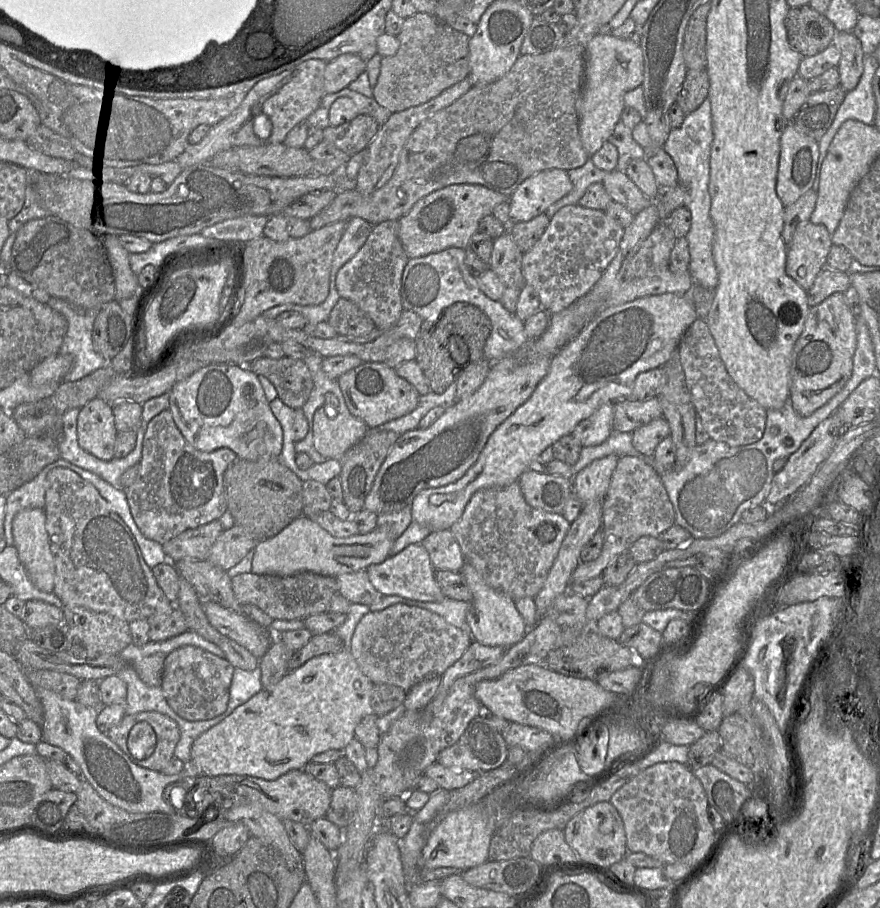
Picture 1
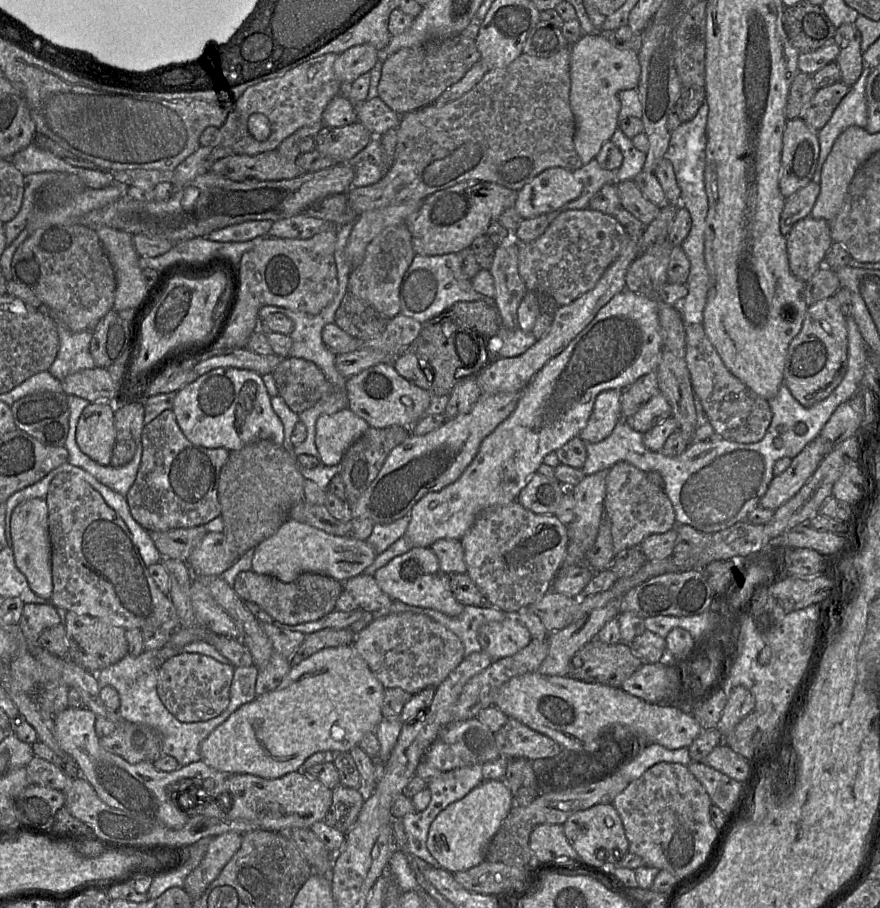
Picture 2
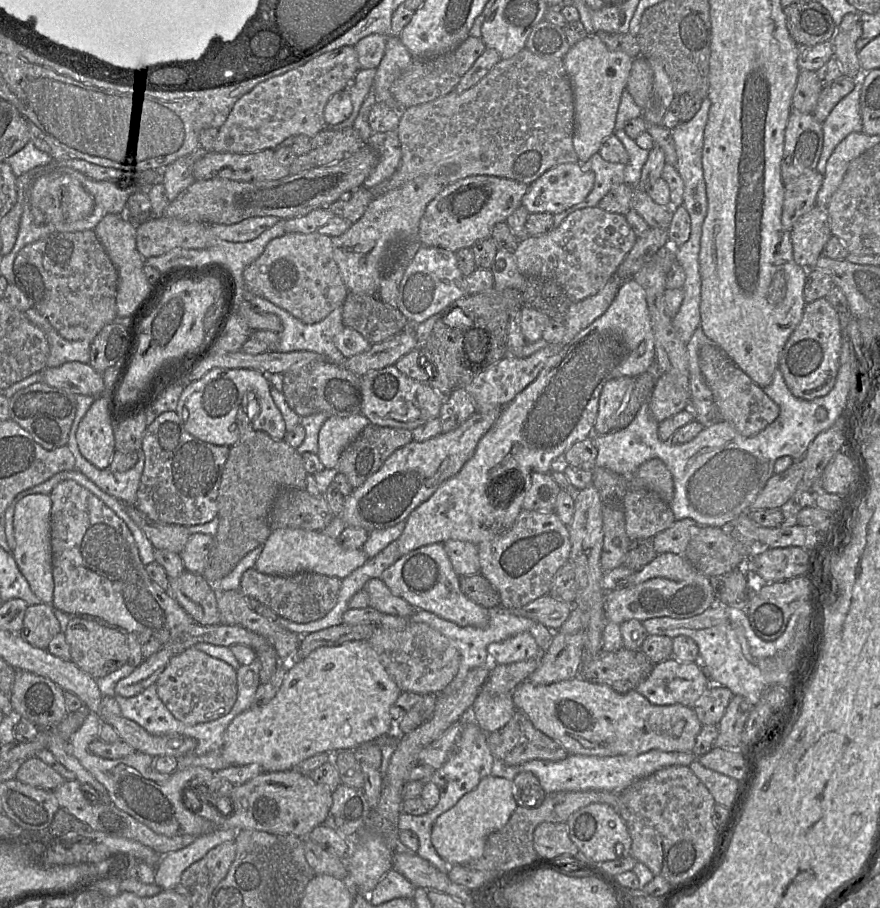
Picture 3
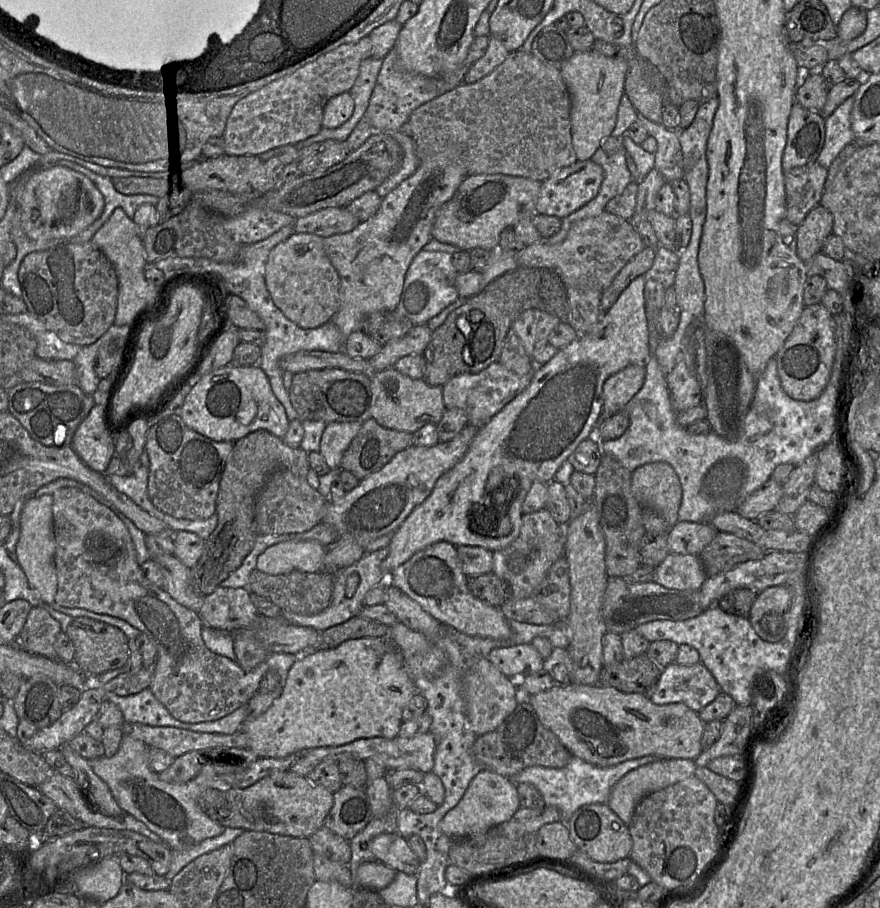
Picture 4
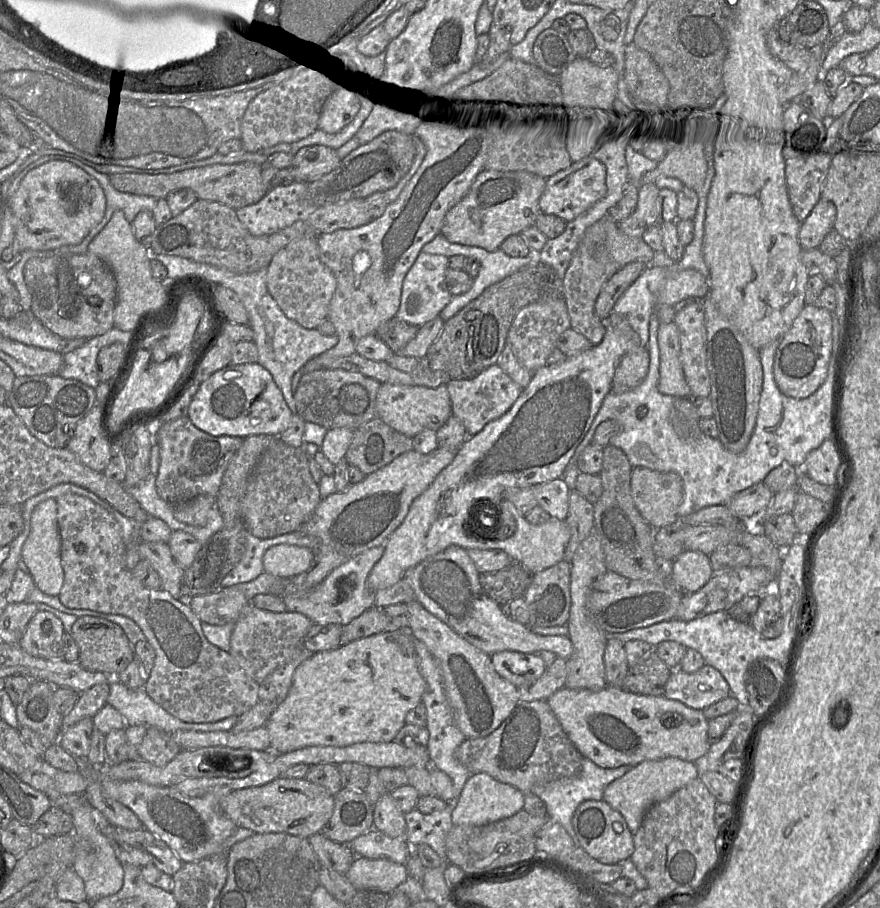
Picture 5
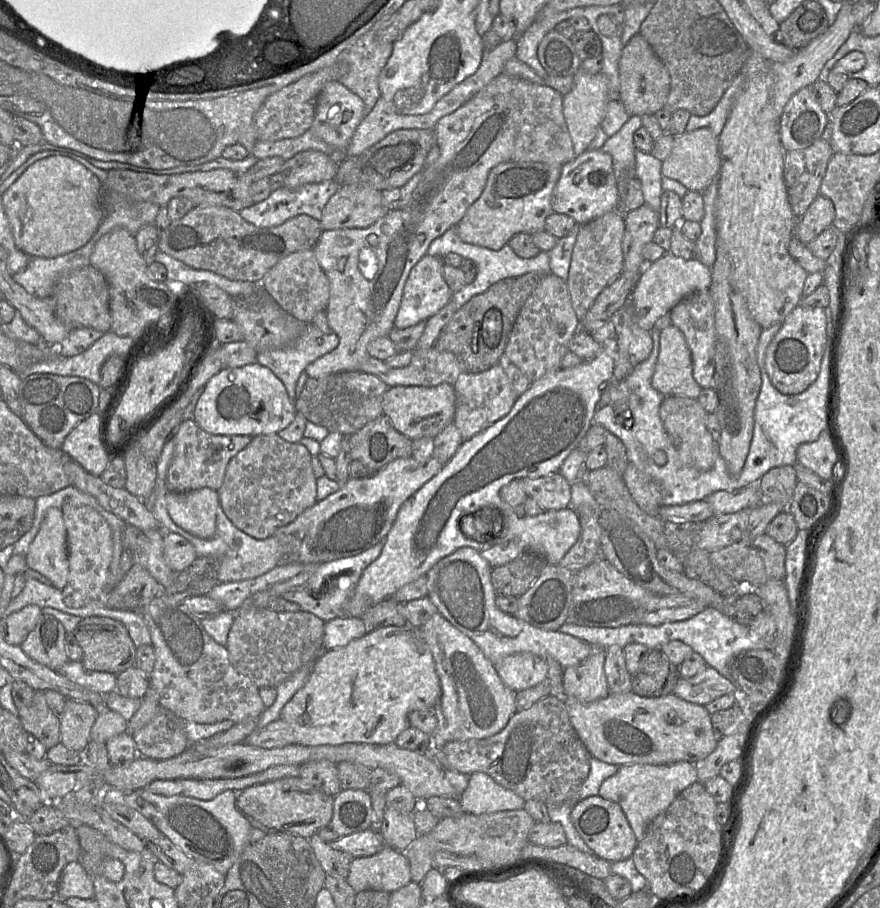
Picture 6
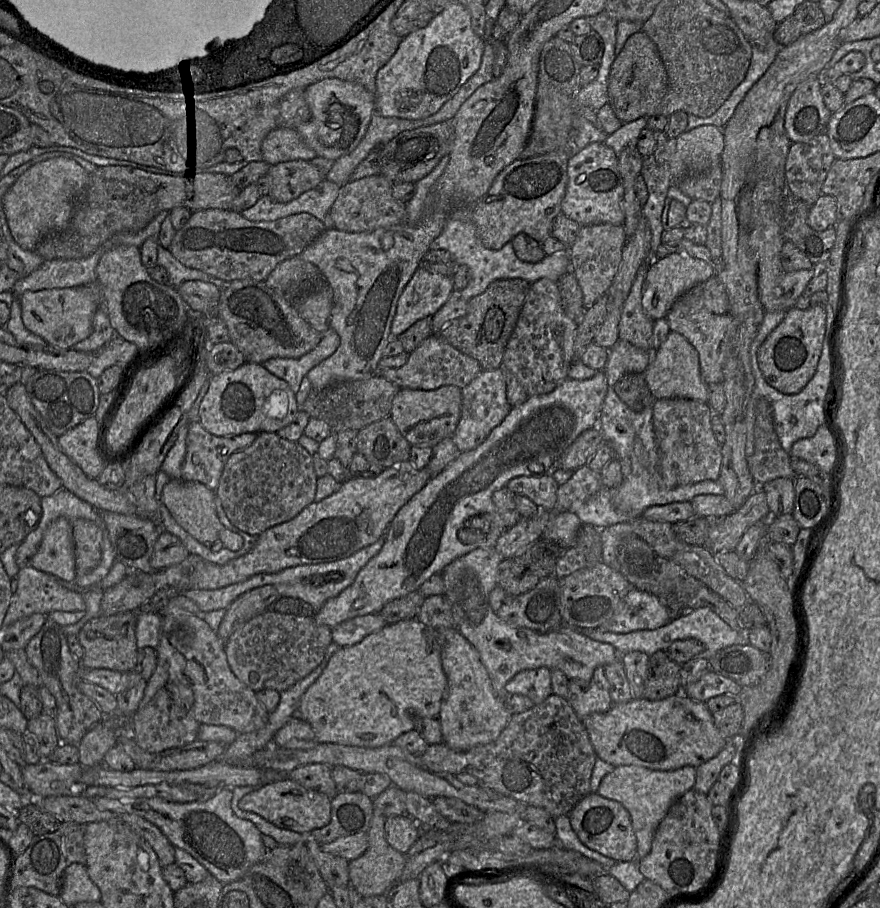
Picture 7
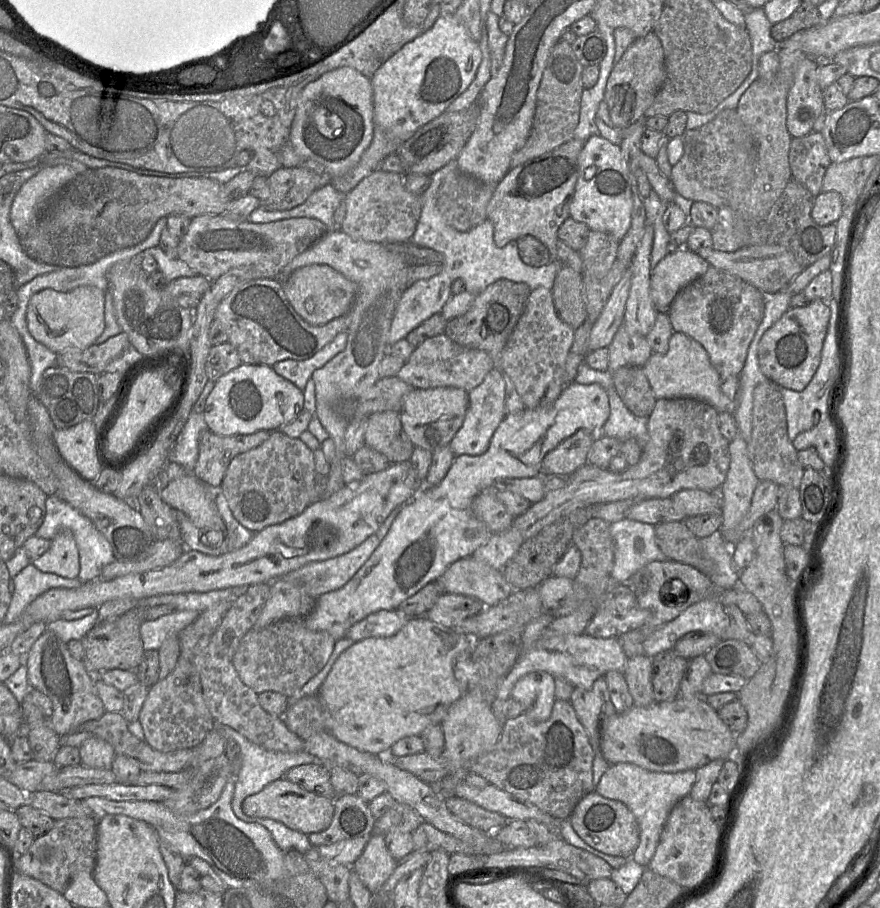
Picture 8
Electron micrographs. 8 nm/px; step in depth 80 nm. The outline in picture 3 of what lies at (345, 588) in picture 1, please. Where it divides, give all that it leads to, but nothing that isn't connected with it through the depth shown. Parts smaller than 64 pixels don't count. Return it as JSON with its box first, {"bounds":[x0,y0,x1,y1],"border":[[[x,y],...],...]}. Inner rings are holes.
{"bounds":[363,578,416,617],"border":[[[381,578],[370,579],[363,589],[369,595],[369,606],[383,614],[408,617],[416,610],[403,598],[394,595]]]}

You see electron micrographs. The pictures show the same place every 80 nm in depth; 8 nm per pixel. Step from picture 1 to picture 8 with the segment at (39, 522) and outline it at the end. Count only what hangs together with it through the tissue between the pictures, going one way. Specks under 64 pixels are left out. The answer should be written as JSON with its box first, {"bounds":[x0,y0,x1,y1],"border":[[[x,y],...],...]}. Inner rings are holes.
{"bounds":[32,529,80,579],"border":[[[62,529],[51,540],[49,549],[32,561],[42,572],[53,573],[64,578],[74,579],[80,571],[80,559],[73,534]]]}

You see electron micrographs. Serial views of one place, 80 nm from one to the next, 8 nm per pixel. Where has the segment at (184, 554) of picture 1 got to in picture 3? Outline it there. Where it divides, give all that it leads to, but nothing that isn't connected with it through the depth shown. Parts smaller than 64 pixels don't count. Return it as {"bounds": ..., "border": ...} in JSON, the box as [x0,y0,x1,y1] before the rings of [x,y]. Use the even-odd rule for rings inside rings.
{"bounds":[126,505,192,553],"border":[[[126,505],[126,510],[155,549],[180,553],[192,535],[187,526],[156,522],[138,510],[135,505]]]}

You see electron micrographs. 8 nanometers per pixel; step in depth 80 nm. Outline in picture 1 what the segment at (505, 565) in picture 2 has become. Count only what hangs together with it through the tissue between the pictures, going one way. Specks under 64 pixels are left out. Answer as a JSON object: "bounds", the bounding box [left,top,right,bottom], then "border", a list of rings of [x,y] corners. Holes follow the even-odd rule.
{"bounds":[450,481,571,600],"border":[[[519,481],[501,488],[485,488],[476,492],[461,518],[450,531],[460,545],[465,561],[473,566],[491,588],[514,600],[532,597],[542,589],[571,523],[562,514],[531,507],[522,494]]]}

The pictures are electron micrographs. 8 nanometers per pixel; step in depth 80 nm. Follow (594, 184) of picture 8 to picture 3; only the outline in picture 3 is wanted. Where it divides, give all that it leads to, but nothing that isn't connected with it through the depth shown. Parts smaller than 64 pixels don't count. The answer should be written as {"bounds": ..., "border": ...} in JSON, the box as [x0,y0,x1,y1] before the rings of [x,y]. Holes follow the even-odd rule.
{"bounds":[522,163,595,214],"border":[[[580,163],[556,165],[529,184],[528,190],[522,198],[522,206],[530,214],[561,213],[582,202],[591,192],[594,181],[595,174],[590,170],[584,170]]]}

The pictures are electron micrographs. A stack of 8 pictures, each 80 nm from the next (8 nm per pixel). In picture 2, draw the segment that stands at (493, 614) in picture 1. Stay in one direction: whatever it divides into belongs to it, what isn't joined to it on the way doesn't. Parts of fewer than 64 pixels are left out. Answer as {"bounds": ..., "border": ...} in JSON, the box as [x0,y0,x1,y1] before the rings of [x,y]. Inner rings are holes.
{"bounds":[478,615,532,660],"border":[[[509,615],[500,622],[489,622],[480,626],[478,639],[493,660],[512,656],[525,648],[532,636],[516,616]]]}

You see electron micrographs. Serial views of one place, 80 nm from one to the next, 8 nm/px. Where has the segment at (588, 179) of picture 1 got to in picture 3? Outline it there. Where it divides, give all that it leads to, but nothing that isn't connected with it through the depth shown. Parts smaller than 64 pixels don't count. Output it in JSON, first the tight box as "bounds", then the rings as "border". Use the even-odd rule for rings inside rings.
{"bounds":[553,152,625,227],"border":[[[599,152],[591,156],[586,163],[581,163],[584,170],[590,170],[595,174],[595,181],[591,192],[579,204],[553,215],[554,227],[572,212],[584,208],[597,207],[600,200],[616,185],[624,183],[625,165],[604,160]]]}

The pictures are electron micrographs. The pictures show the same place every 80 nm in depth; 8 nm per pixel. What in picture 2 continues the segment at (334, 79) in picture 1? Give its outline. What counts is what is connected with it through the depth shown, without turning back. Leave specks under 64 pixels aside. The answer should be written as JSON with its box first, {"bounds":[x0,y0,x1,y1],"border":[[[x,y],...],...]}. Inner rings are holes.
{"bounds":[334,45,381,85],"border":[[[372,45],[354,46],[341,53],[334,70],[343,85],[350,85],[359,76],[369,72],[381,58],[381,53]]]}

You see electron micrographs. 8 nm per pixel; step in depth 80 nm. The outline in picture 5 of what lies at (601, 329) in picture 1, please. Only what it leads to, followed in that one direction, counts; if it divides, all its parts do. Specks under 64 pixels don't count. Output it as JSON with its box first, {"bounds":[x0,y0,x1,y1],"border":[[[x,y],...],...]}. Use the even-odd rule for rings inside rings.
{"bounds":[367,264,710,592],"border":[[[674,264],[673,266],[664,266],[664,267],[658,267],[658,266],[651,266],[651,265],[647,265],[647,268],[642,272],[642,274],[635,280],[635,282],[633,282],[633,284],[625,291],[625,293],[620,297],[620,299],[616,302],[612,312],[610,313],[610,315],[606,318],[605,323],[606,323],[606,333],[605,336],[603,338],[603,340],[596,345],[593,345],[590,349],[580,352],[578,354],[573,354],[573,355],[567,355],[567,358],[560,362],[560,363],[556,363],[553,365],[545,365],[544,367],[536,370],[535,372],[533,372],[532,378],[530,383],[528,384],[528,386],[523,389],[522,393],[520,394],[520,396],[517,398],[517,400],[514,402],[514,404],[511,406],[511,408],[500,418],[493,420],[491,422],[489,422],[480,432],[478,432],[477,434],[473,435],[473,436],[468,436],[466,438],[466,440],[462,443],[462,445],[459,447],[455,458],[453,459],[453,461],[445,468],[443,469],[435,478],[435,480],[433,481],[433,483],[419,496],[417,497],[411,504],[409,511],[405,517],[405,519],[403,520],[403,522],[401,523],[401,525],[389,536],[389,538],[386,540],[385,544],[384,544],[384,553],[383,556],[381,557],[381,559],[374,565],[374,567],[372,568],[368,578],[367,578],[367,586],[373,591],[376,592],[378,590],[381,589],[385,589],[385,588],[389,588],[391,586],[393,586],[394,584],[396,584],[397,582],[399,582],[400,580],[403,579],[404,574],[406,573],[406,571],[408,571],[409,569],[413,568],[414,566],[416,566],[417,564],[419,564],[421,561],[423,561],[424,559],[426,559],[427,557],[437,554],[443,550],[445,550],[447,547],[452,546],[452,545],[456,545],[456,546],[460,546],[462,548],[465,549],[481,549],[481,550],[502,550],[504,552],[506,552],[512,559],[512,563],[513,562],[517,562],[519,564],[521,564],[522,566],[524,566],[531,574],[535,574],[541,570],[544,570],[548,567],[551,567],[557,563],[559,563],[561,560],[564,559],[564,553],[566,550],[566,547],[570,541],[570,537],[571,537],[571,531],[569,526],[567,525],[566,521],[562,521],[562,520],[558,520],[556,518],[551,517],[548,521],[542,523],[542,524],[531,524],[529,523],[526,519],[525,516],[522,515],[515,507],[514,505],[514,496],[522,489],[524,488],[530,488],[534,485],[537,484],[543,484],[546,482],[549,482],[551,480],[557,479],[562,477],[565,469],[567,468],[567,466],[571,463],[572,457],[574,455],[574,452],[576,450],[576,448],[578,447],[578,445],[582,442],[583,438],[585,437],[586,433],[588,432],[595,416],[597,415],[602,402],[605,398],[605,396],[611,392],[611,387],[612,387],[612,381],[613,381],[613,377],[615,375],[615,371],[621,361],[621,359],[623,358],[624,355],[626,355],[628,352],[636,350],[640,347],[647,347],[648,348],[648,341],[649,341],[649,322],[650,322],[650,317],[652,315],[652,313],[655,310],[656,305],[671,305],[671,306],[675,306],[678,307],[686,302],[688,302],[689,300],[703,300],[705,297],[707,297],[709,295],[709,291],[710,291],[710,283],[708,281],[708,279],[703,276],[700,272],[698,272],[697,270],[693,270],[693,269],[681,269],[680,267],[678,267],[678,264]],[[494,513],[496,513],[498,515],[498,517],[496,517],[497,519],[499,519],[499,527],[496,529],[496,532],[494,532],[492,535],[487,535],[483,536],[483,534],[479,534],[479,530],[482,529],[483,531],[487,531],[488,529],[491,528],[491,526],[493,526],[493,522],[494,522]]]}

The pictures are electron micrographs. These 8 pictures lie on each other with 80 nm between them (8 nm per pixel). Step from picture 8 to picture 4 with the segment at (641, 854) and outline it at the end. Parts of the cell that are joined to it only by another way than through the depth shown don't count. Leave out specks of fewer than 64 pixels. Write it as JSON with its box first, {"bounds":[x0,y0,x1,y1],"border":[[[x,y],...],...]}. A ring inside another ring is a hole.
{"bounds":[608,758,696,825],"border":[[[680,758],[659,759],[640,766],[628,772],[613,786],[608,805],[628,825],[632,820],[636,806],[647,794],[694,775],[696,767],[693,759]]]}

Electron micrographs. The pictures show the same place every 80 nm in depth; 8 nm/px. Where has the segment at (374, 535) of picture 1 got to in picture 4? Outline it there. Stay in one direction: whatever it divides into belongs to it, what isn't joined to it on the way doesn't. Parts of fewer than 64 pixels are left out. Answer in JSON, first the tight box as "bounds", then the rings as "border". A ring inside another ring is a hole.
{"bounds":[256,540,326,575],"border":[[[315,540],[285,541],[268,547],[257,558],[256,569],[268,575],[281,575],[293,571],[322,572],[326,547]]]}

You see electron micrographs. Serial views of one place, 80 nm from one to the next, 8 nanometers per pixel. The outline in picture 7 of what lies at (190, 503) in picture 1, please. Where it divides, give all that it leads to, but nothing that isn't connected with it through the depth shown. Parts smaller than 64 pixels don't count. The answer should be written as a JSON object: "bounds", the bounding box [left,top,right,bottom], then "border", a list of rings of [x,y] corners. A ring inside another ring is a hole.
{"bounds":[180,422,258,490],"border":[[[190,422],[188,424],[188,434],[186,438],[186,455],[181,468],[180,479],[200,482],[209,489],[216,490],[224,467],[231,455],[249,447],[257,436],[258,433],[215,436],[209,433],[200,422]]]}

